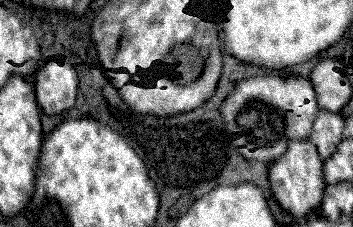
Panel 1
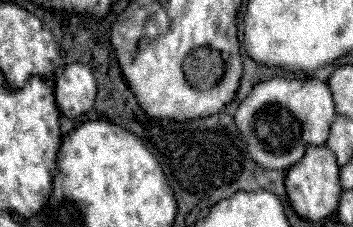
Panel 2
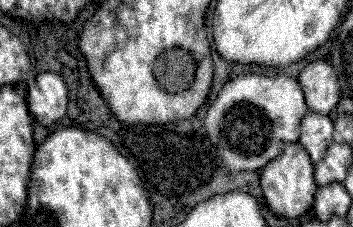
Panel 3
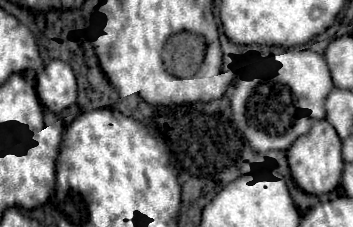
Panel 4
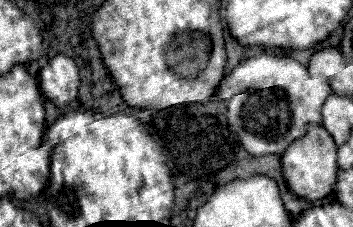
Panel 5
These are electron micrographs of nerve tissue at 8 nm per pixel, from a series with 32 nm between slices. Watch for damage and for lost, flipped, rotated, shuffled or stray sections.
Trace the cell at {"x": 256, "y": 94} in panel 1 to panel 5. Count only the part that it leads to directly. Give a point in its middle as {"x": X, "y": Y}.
{"x": 281, "y": 92}

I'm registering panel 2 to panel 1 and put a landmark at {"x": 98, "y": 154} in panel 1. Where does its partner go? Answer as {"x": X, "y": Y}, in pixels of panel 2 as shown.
{"x": 116, "y": 157}

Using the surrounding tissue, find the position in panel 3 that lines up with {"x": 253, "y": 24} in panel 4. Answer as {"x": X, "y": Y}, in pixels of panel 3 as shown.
{"x": 245, "y": 40}

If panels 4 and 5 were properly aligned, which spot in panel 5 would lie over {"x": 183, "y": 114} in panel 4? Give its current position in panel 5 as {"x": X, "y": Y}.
{"x": 180, "y": 113}

